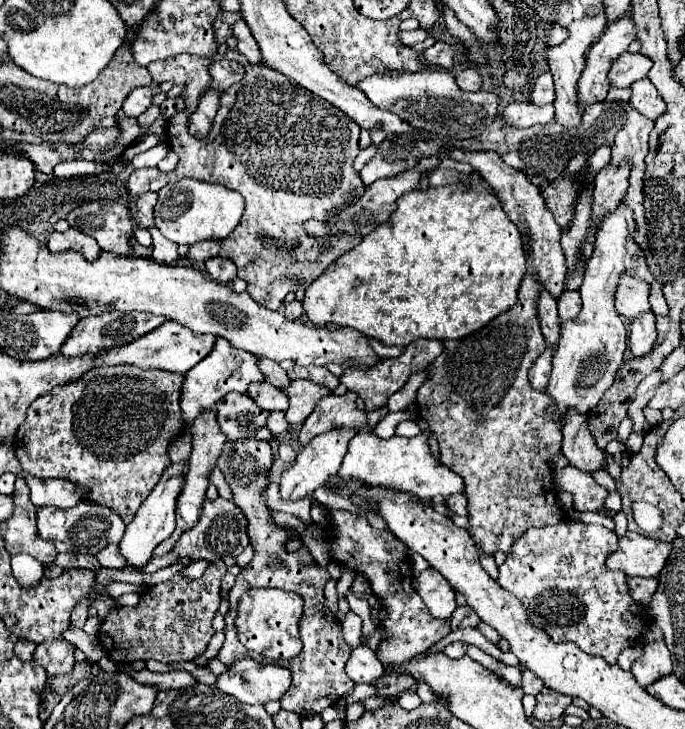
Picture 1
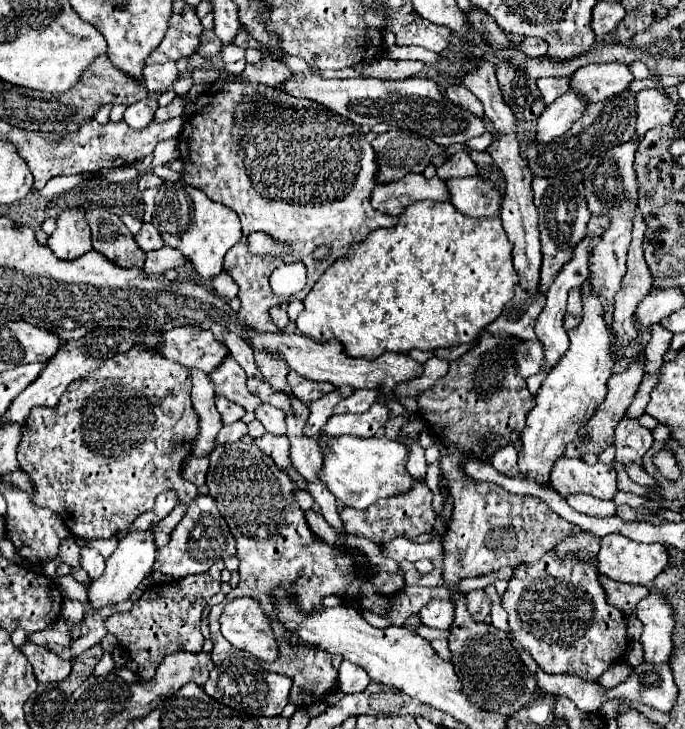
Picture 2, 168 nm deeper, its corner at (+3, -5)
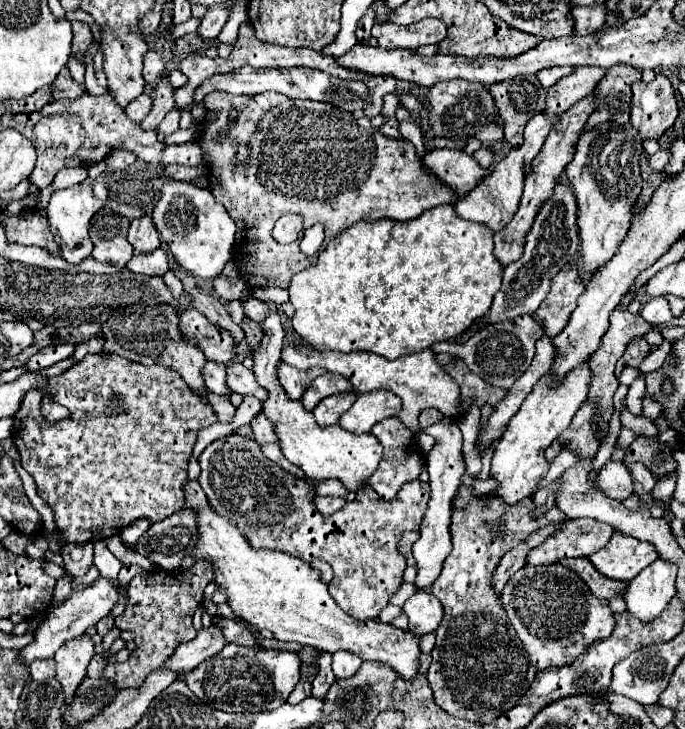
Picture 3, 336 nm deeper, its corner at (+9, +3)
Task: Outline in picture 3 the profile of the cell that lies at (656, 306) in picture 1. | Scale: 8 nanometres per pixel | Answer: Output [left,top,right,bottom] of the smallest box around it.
[627,374,645,416]

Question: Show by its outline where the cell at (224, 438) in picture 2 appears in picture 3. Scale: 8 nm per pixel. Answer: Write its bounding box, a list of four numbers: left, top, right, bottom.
[11,352,219,542]

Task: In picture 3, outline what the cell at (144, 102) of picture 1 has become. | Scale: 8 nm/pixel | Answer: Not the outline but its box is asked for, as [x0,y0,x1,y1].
[125,94,153,124]

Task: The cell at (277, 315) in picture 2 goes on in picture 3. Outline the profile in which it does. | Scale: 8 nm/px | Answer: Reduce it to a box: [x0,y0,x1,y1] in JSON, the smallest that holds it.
[243,298,269,320]

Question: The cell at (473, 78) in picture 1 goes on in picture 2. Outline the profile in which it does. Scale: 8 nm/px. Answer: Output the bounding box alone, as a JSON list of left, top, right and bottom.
[445,84,483,118]

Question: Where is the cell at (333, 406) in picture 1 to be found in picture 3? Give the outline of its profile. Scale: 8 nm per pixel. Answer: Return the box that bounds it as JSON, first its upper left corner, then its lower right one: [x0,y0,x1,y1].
[301,372,353,412]

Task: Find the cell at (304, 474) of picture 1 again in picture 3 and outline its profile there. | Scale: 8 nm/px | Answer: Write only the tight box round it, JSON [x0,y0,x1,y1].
[339,390,401,434]

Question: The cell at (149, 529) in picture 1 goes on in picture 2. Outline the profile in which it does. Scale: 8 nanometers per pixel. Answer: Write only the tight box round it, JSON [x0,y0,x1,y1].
[87,530,157,610]

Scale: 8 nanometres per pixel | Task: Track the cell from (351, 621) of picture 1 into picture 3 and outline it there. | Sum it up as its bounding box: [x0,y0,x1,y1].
[313,652,335,698]

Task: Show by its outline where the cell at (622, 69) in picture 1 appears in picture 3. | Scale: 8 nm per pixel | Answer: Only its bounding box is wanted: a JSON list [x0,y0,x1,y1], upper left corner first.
[545,66,605,114]

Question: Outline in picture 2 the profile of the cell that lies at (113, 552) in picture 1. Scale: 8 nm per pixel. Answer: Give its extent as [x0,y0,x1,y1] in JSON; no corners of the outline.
[79,548,105,580]

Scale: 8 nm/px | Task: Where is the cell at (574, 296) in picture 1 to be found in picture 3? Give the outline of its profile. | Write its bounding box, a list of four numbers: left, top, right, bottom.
[537,270,585,338]

